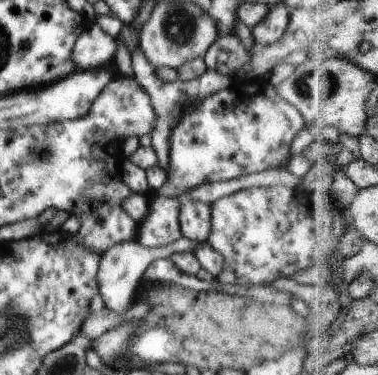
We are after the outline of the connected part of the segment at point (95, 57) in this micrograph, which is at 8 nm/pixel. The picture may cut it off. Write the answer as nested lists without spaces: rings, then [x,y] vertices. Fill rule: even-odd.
[[[98,22],[89,23],[75,42],[72,58],[77,69],[95,70],[113,66],[118,41],[116,35],[105,33]]]

